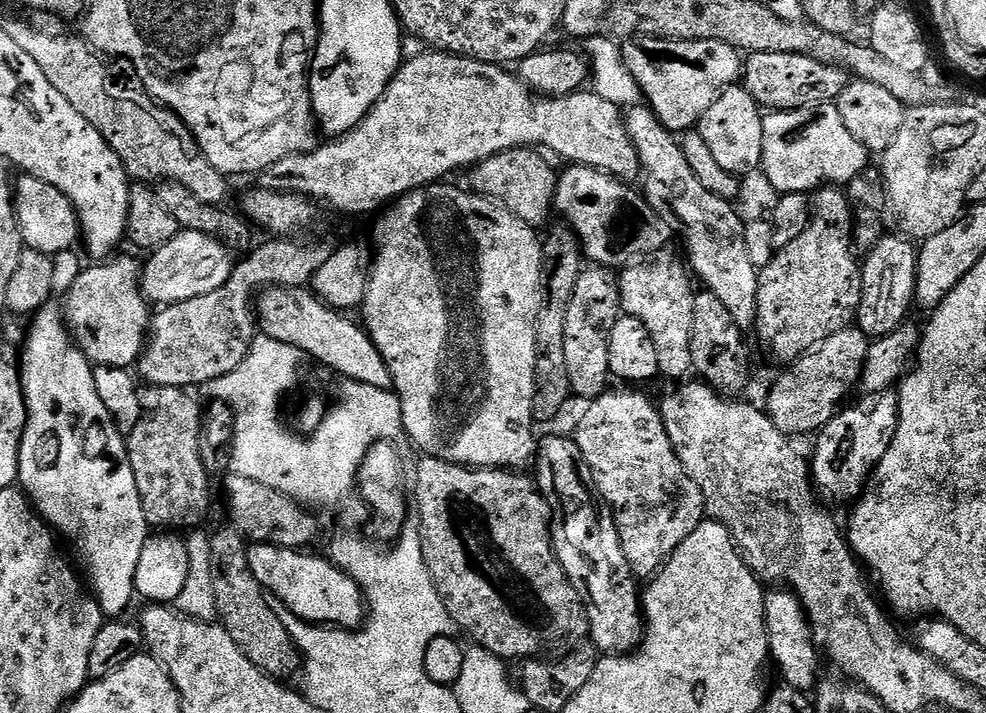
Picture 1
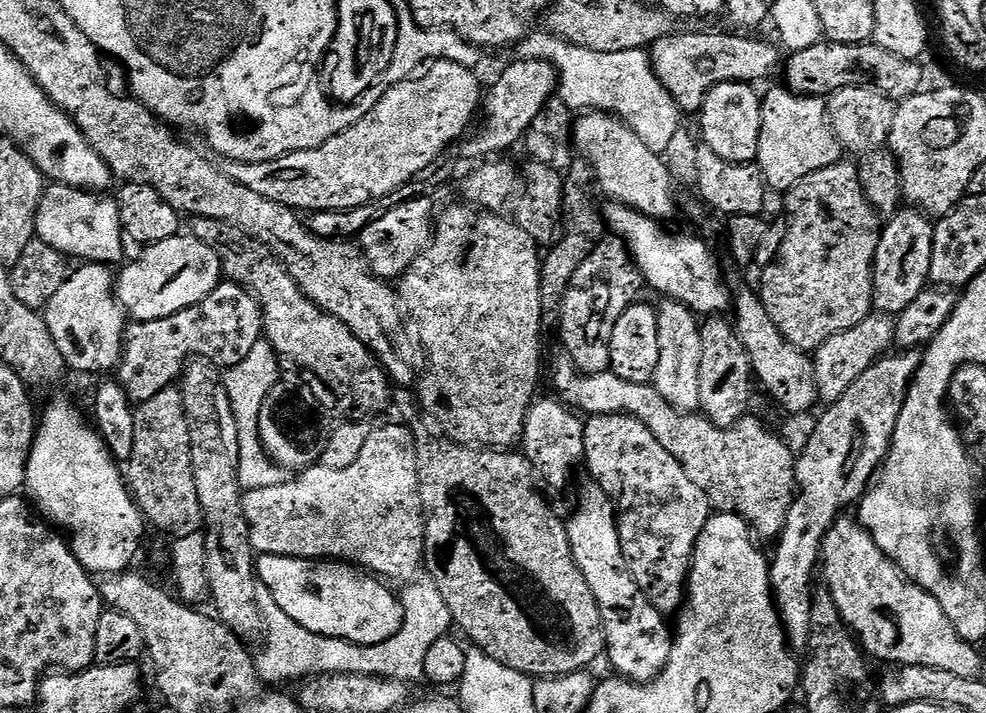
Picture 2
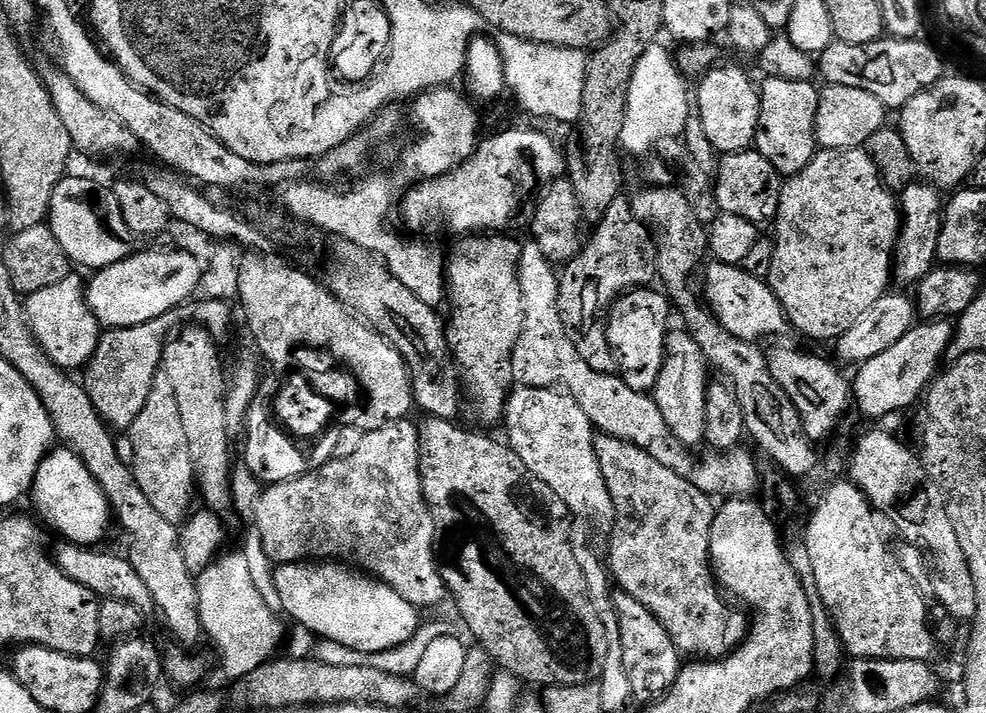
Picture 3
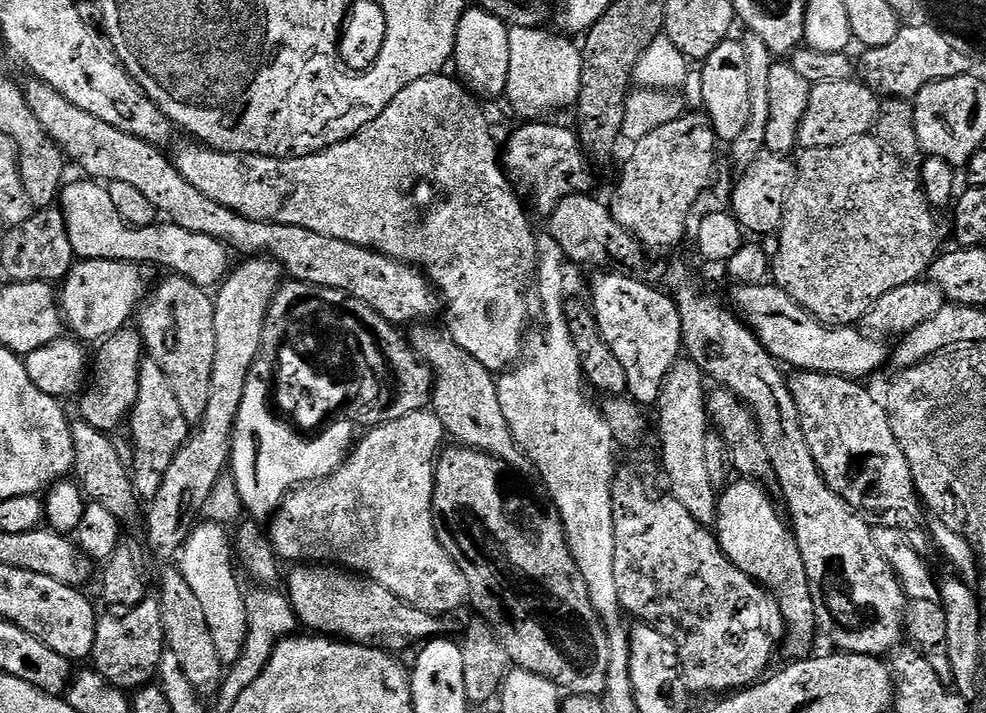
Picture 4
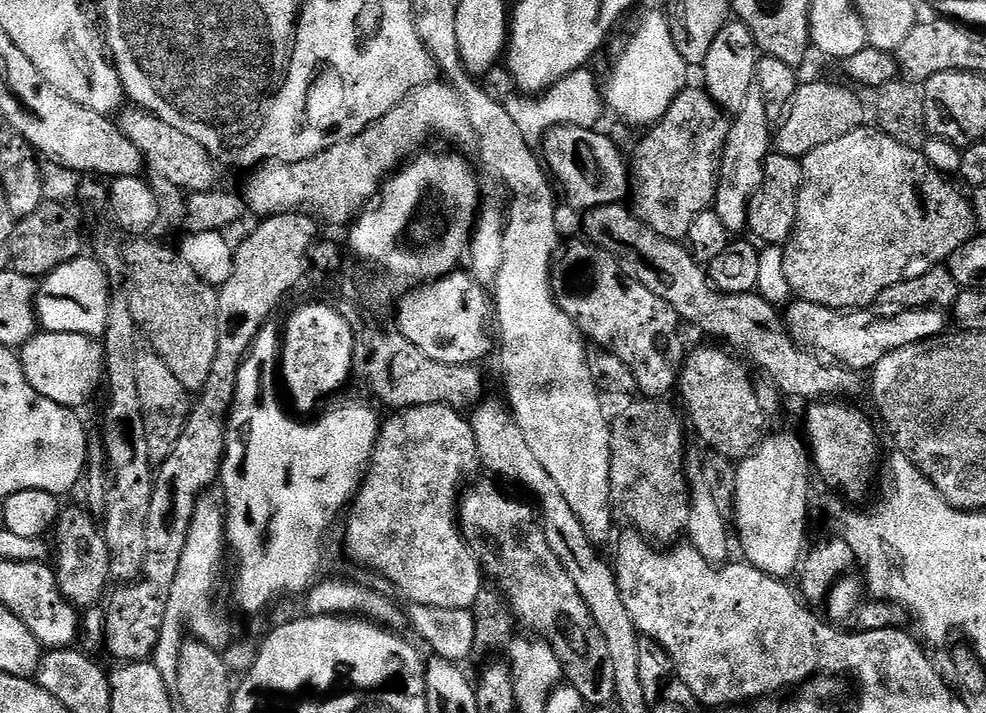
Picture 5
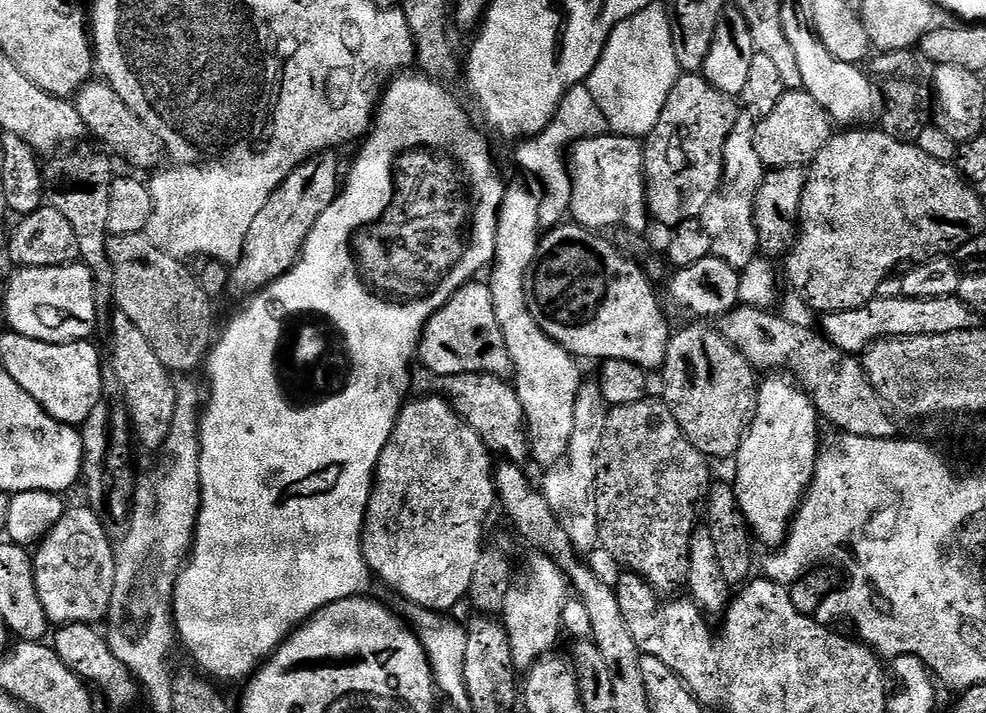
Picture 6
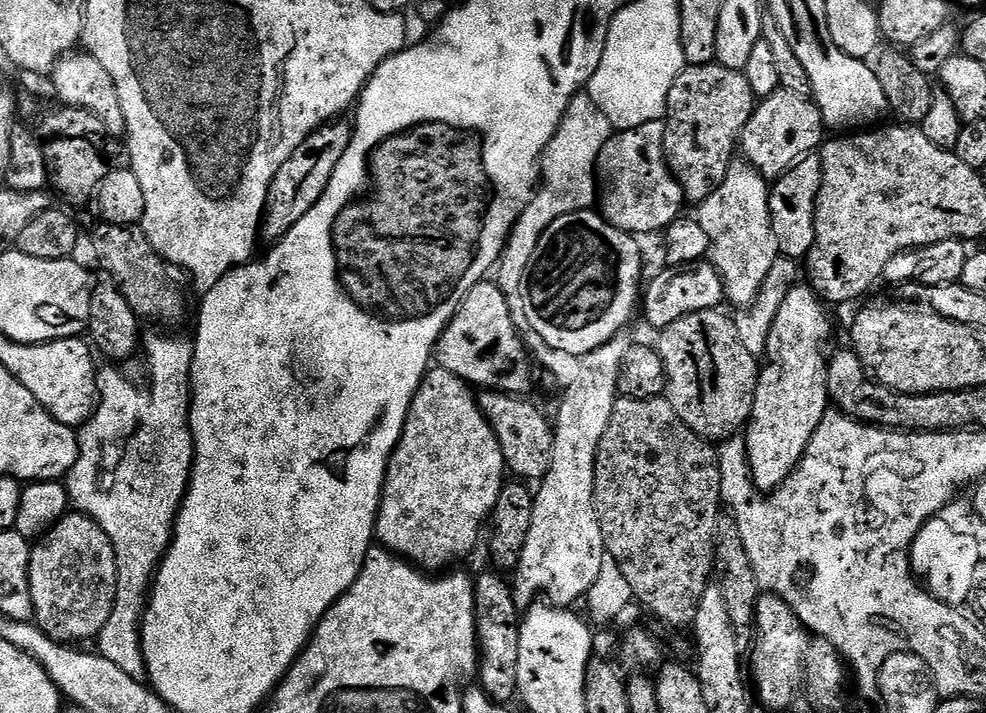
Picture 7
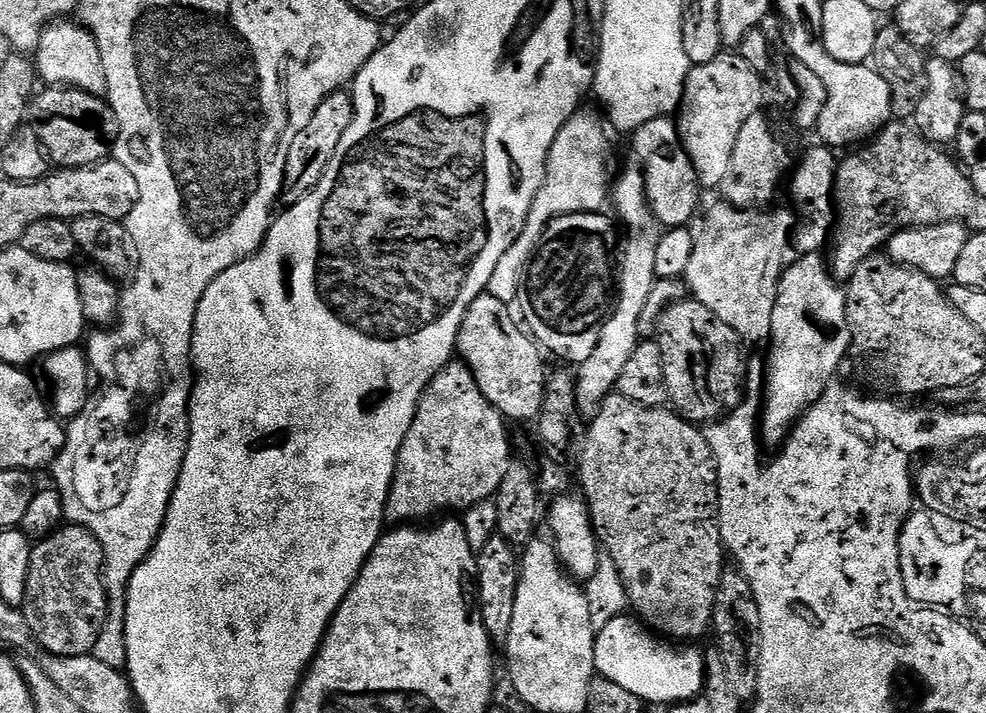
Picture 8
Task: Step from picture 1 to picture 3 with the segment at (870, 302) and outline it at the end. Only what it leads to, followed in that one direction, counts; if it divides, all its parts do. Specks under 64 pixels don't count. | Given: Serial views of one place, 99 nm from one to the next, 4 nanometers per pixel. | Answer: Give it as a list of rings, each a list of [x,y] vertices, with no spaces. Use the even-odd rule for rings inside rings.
[[[913,182],[906,185],[899,193],[902,223],[892,261],[892,275],[897,285],[899,283],[919,285],[920,281],[926,278],[926,274],[932,271],[937,263],[938,234],[942,234],[946,207],[945,197],[940,196],[943,196],[941,189],[937,188],[935,184],[927,182]]]

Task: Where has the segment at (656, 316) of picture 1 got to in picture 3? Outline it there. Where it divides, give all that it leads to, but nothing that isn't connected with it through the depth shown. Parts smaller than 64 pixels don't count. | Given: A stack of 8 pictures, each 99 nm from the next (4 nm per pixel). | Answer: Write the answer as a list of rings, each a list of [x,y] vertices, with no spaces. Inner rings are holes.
[[[686,330],[669,331],[664,347],[662,374],[658,374],[658,382],[654,389],[654,399],[658,410],[662,410],[662,418],[666,418],[666,426],[690,450],[696,450],[704,444],[706,434],[706,394],[710,383],[710,365],[702,354],[702,346],[694,342],[694,338]]]

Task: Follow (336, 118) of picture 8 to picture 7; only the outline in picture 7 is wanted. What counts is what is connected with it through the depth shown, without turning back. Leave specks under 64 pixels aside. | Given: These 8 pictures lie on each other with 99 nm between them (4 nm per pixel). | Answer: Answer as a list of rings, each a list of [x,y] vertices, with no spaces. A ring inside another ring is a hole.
[[[344,122],[323,124],[317,132],[310,134],[306,142],[302,142],[302,146],[298,146],[298,150],[294,150],[286,162],[282,162],[278,174],[274,174],[274,182],[268,191],[260,221],[260,236],[263,239],[268,239],[268,242],[279,240],[295,226],[302,214],[311,210],[318,198],[322,198],[334,174],[334,166],[338,166],[342,154],[346,154],[346,146],[350,146],[352,141],[353,125],[340,123]]]

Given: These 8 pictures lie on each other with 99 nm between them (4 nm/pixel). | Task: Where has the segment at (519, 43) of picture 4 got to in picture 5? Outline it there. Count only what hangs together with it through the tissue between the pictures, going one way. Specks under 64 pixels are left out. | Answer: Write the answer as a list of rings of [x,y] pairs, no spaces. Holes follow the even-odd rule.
[[[587,67],[572,72],[566,78],[558,81],[554,87],[541,96],[517,95],[505,108],[514,118],[514,122],[522,130],[524,139],[529,142],[539,141],[548,135],[552,128],[560,126],[578,126],[579,128],[596,128],[599,125],[600,115],[606,112],[606,104],[595,76]]]

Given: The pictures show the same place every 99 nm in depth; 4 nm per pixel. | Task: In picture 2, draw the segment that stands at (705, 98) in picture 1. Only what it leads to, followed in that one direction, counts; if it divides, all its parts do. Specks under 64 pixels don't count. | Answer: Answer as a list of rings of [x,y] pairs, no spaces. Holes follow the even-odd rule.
[[[692,32],[689,36],[673,34],[658,38],[658,42],[650,46],[653,72],[673,96],[681,113],[699,113],[706,94],[716,84],[733,80],[755,85],[756,80],[766,79],[776,67],[776,71],[781,67],[781,49],[775,43],[751,40],[748,34],[736,35],[740,36],[723,36],[720,32]]]

